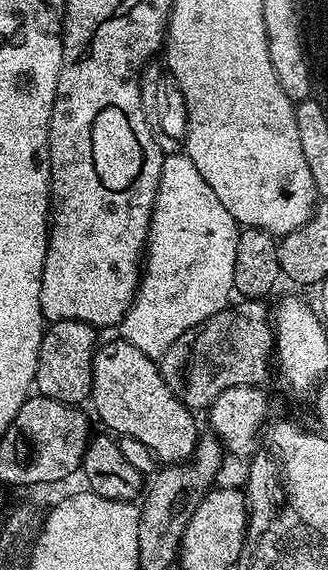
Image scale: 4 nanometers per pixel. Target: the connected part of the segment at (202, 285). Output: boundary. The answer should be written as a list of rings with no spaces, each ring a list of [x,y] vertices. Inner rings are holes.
[[[184,154],[167,155],[162,161],[158,193],[154,199],[154,217],[150,219],[148,255],[144,260],[144,271],[140,276],[134,303],[126,311],[120,325],[121,339],[132,342],[136,350],[144,350],[156,362],[180,338],[180,334],[197,329],[212,314],[224,310],[231,303],[234,292],[234,267],[240,225],[224,210],[220,198],[212,194],[212,186],[200,178],[200,170]]]

